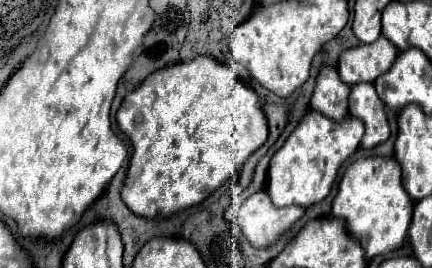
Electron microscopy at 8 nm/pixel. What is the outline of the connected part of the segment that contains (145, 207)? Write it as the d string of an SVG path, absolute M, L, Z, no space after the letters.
M206 55L150 73L124 97L116 119L132 143L122 199L132 213L148 219L166 219L202 203L268 137L256 91L240 83L232 67Z

